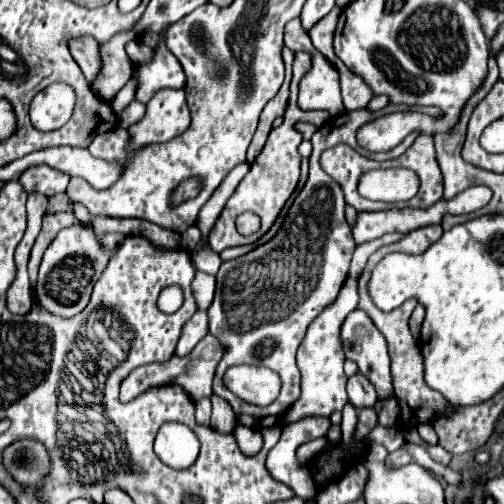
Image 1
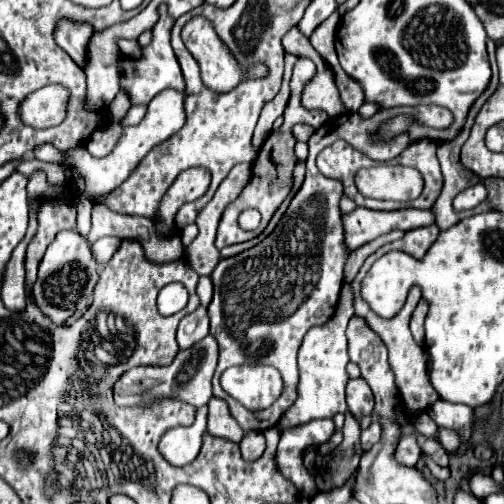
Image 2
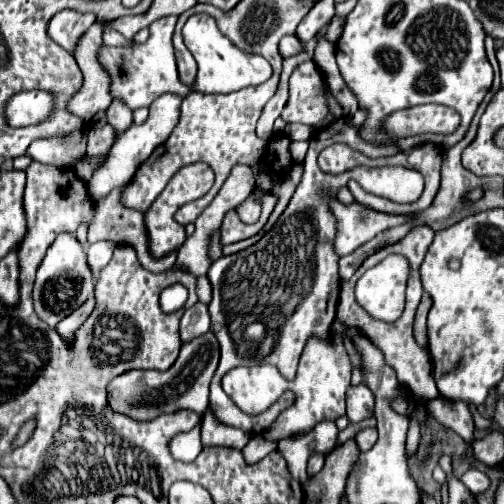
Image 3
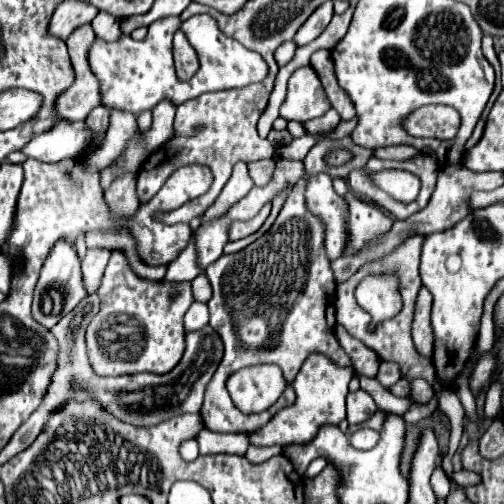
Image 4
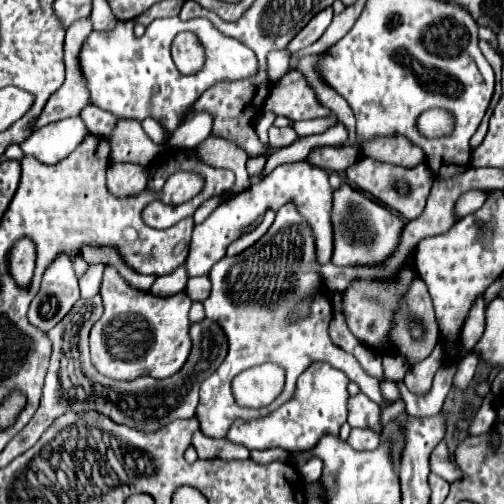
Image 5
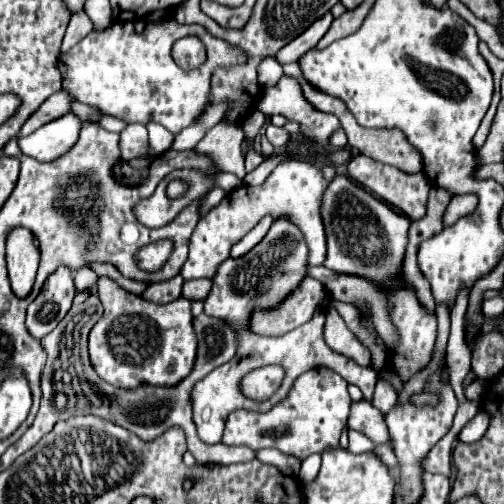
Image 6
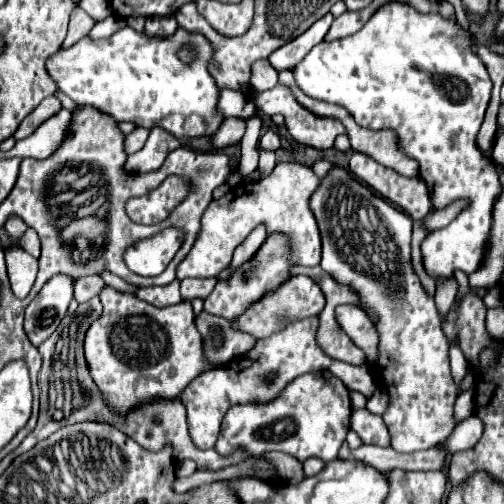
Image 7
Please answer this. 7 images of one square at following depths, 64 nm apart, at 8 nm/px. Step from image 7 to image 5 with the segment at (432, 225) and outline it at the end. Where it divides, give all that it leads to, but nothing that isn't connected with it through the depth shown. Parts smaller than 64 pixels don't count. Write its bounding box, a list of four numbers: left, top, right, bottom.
[456,190,488,218]

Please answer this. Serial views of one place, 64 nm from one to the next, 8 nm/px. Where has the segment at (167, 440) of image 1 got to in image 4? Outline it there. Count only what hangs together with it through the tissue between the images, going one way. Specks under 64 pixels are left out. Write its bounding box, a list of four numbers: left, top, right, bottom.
[180,438,198,462]

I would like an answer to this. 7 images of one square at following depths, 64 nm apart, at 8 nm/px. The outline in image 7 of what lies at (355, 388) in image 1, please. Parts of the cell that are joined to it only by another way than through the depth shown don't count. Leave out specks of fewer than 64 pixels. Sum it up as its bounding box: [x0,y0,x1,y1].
[350,408,390,446]

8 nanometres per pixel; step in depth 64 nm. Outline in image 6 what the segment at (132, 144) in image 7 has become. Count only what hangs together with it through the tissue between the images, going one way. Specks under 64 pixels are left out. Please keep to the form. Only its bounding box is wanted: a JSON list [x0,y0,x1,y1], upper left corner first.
[120,124,150,162]

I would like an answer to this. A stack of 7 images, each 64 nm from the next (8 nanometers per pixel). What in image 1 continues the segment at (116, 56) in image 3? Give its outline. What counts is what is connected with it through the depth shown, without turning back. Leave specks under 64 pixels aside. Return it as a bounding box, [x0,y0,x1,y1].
[134,40,184,102]

